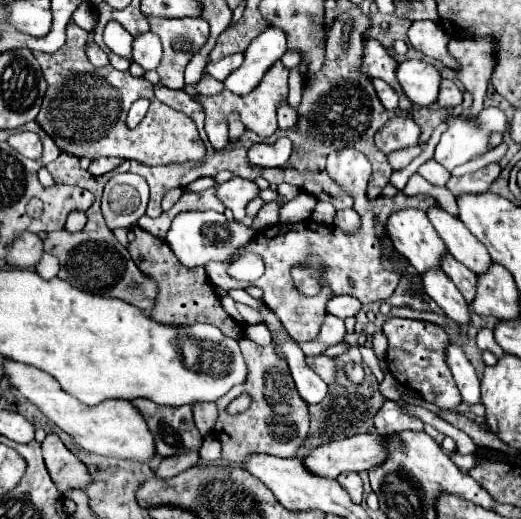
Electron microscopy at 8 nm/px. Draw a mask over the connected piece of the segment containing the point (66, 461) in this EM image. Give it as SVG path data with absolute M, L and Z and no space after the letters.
M48 433L42 441L42 453L52 481L58 485L58 491L64 495L70 489L86 489L92 481L86 465L60 441L56 433Z

